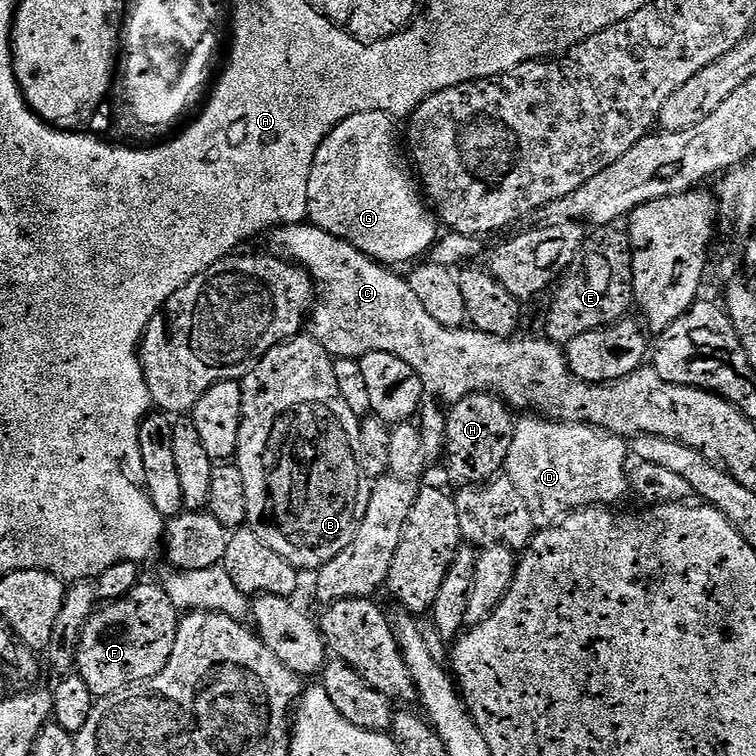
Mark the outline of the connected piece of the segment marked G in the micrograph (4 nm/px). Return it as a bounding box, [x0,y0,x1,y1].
[308,114,438,266]

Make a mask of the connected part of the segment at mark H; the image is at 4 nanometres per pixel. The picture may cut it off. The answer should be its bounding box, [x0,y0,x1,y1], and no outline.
[442,394,516,486]

